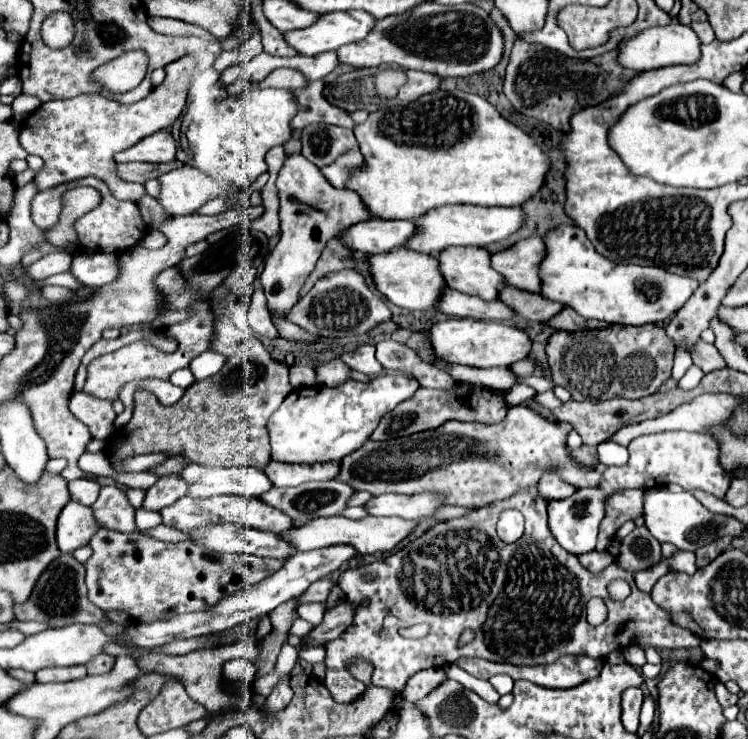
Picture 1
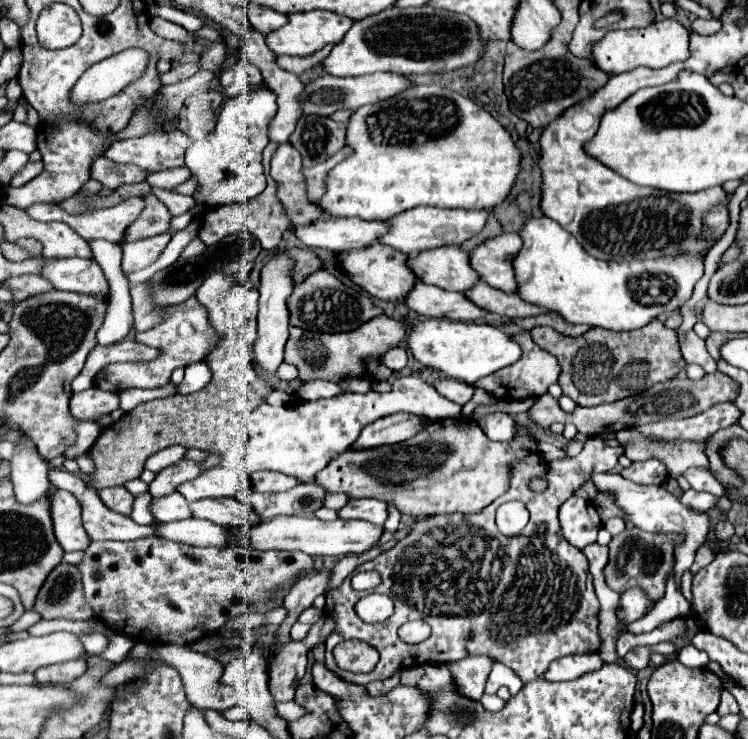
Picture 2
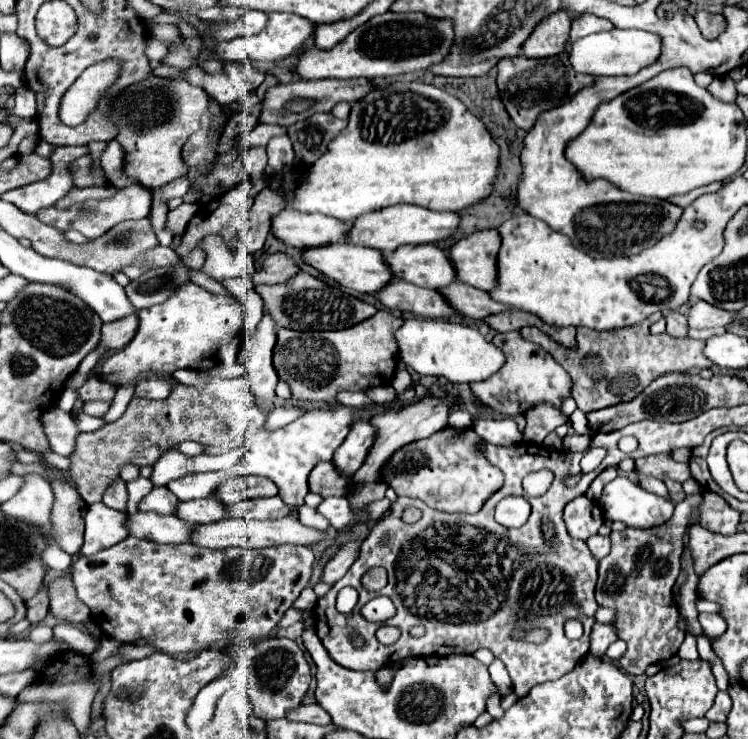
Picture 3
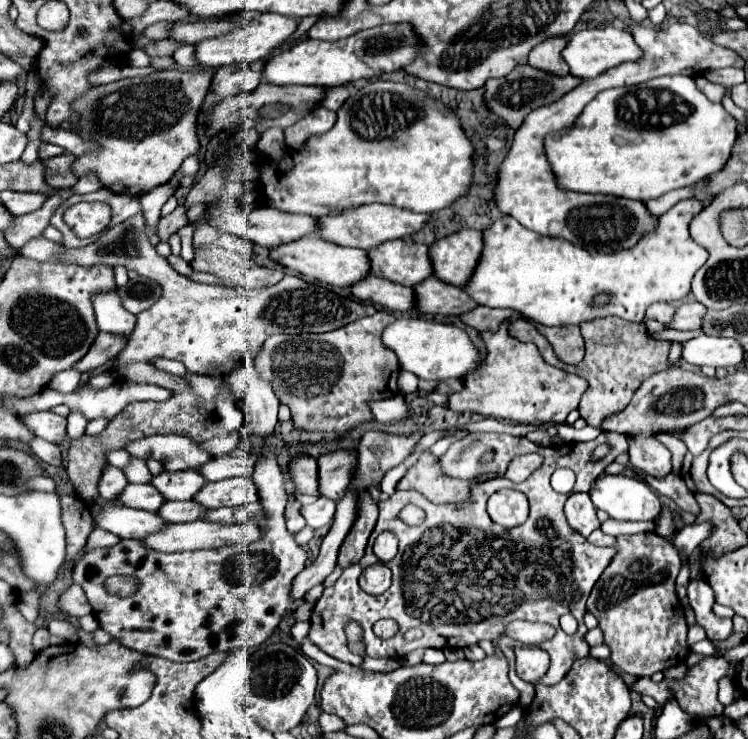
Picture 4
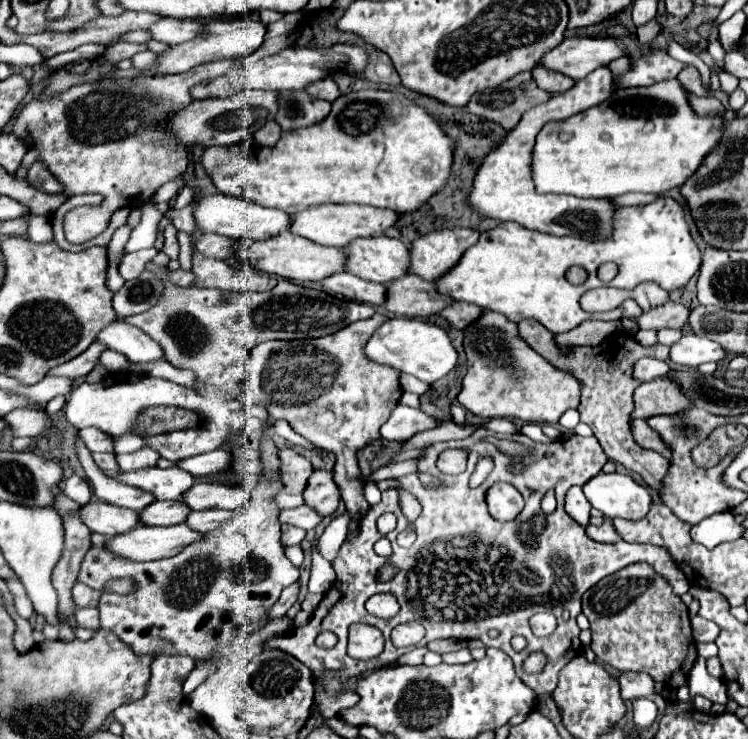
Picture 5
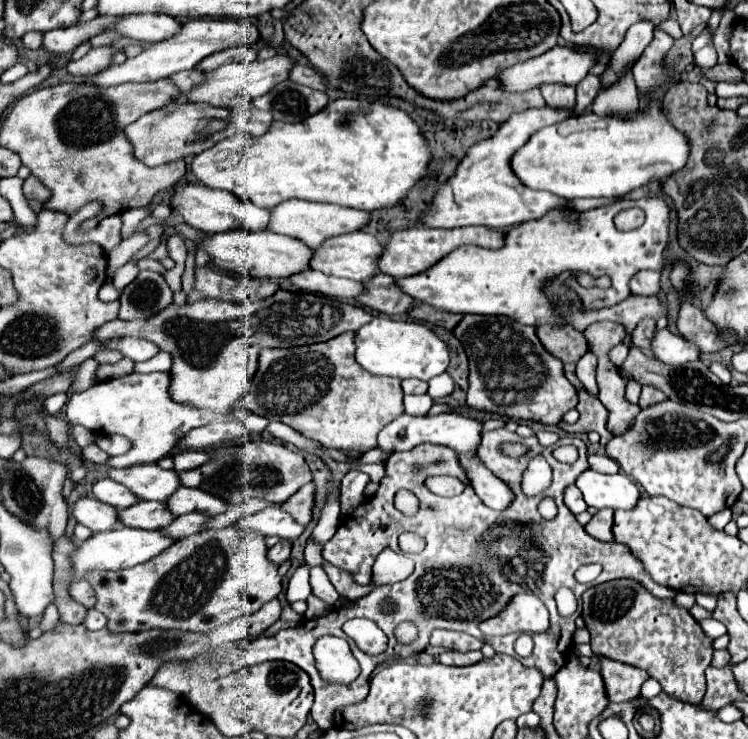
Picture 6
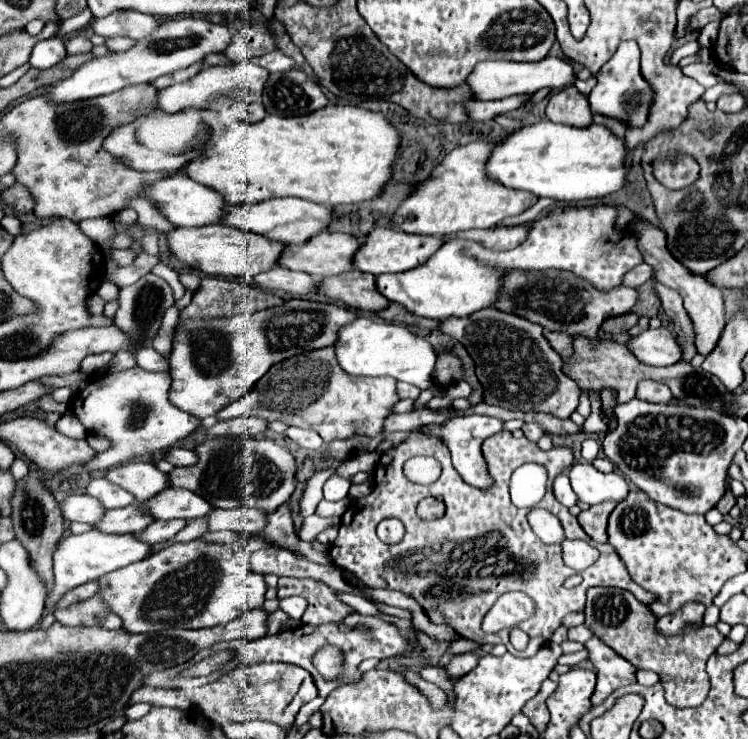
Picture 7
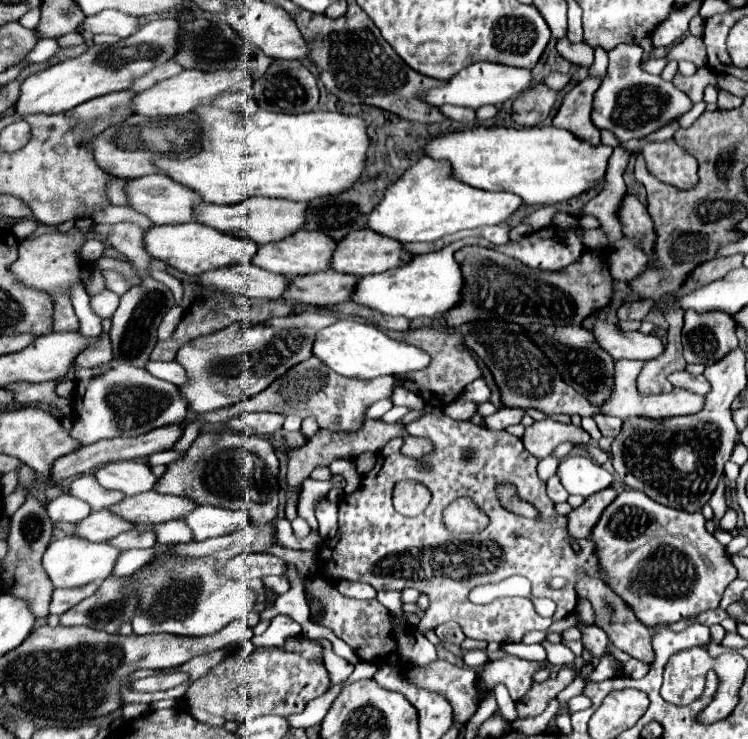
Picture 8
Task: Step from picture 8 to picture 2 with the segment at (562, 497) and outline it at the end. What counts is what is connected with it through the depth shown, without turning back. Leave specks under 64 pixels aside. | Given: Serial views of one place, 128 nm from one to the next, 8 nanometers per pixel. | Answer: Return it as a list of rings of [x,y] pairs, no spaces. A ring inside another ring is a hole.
[[[570,496],[558,510],[558,520],[562,536],[582,550],[584,546],[596,542],[600,530],[600,518],[592,502],[580,496]]]

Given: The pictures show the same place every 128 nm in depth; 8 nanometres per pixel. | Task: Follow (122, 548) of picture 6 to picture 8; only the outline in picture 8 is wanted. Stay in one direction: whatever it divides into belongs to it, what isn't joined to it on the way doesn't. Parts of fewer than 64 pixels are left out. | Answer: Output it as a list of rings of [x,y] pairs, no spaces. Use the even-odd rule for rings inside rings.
[[[66,536],[60,540],[54,540],[46,554],[44,554],[44,570],[48,572],[52,584],[56,588],[76,588],[84,586],[88,582],[102,582],[106,580],[120,556],[120,548],[108,544],[108,542],[90,542],[80,536]]]

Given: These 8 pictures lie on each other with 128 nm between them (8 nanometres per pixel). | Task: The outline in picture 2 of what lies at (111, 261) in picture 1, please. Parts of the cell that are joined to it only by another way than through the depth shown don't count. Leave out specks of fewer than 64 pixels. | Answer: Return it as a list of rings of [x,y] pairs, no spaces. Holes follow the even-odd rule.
[[[54,258],[42,268],[56,290],[108,296],[108,280],[94,258]]]

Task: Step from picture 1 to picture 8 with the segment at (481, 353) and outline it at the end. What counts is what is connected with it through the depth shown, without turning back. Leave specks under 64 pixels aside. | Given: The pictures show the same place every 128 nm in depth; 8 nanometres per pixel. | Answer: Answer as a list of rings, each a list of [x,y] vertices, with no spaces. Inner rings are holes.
[[[340,319],[340,322],[324,328],[314,344],[314,356],[324,360],[324,364],[328,364],[340,376],[360,380],[370,380],[384,374],[410,374],[424,370],[430,364],[430,356],[424,350],[400,340],[392,340],[374,324],[354,319]]]

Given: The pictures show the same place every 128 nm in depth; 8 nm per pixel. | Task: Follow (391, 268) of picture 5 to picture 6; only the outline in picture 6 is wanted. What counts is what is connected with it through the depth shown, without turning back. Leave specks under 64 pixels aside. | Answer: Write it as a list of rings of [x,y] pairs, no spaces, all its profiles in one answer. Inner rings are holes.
[[[352,232],[336,236],[316,250],[316,260],[312,260],[314,270],[364,282],[378,274],[378,258],[384,246],[372,234]]]

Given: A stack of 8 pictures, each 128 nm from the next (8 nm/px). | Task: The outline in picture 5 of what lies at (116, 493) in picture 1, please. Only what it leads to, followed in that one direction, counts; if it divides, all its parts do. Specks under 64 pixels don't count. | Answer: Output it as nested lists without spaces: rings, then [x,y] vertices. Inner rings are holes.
[[[92,454],[92,456],[94,456],[94,462],[100,466],[100,470],[102,470],[108,478],[116,478],[116,476],[120,474],[120,468],[118,468],[114,456],[108,456],[108,454]]]

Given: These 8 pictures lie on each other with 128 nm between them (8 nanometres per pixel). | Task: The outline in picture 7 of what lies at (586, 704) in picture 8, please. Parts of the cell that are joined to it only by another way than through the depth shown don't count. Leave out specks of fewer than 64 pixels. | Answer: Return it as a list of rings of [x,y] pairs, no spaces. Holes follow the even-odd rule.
[[[596,636],[586,642],[586,648],[590,652],[588,660],[598,672],[598,684],[596,692],[592,694],[592,704],[602,704],[616,688],[636,682],[636,668],[628,660],[618,656],[612,648],[602,644]]]

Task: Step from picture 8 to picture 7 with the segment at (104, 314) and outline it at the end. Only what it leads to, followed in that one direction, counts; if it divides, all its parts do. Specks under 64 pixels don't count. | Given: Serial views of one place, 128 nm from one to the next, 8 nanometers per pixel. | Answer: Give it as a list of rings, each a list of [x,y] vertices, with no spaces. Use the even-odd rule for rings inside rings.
[[[104,280],[104,284],[98,288],[98,294],[100,294],[106,302],[110,302],[110,300],[114,300],[114,298],[118,296],[118,286],[116,286],[114,282],[110,282],[110,280]]]

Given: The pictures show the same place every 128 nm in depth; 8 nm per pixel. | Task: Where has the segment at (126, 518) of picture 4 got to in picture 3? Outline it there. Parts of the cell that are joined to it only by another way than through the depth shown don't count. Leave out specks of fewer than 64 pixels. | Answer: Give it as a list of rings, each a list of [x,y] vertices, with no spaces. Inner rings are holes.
[[[138,512],[136,516],[128,516],[130,536],[152,540],[158,544],[182,544],[192,538],[196,530],[194,524],[178,518],[178,516],[156,516],[156,512]]]

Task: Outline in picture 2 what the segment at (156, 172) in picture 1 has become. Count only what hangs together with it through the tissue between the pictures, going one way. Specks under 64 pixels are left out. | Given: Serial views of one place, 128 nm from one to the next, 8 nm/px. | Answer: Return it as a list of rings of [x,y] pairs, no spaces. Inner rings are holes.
[[[106,156],[96,158],[92,164],[92,178],[102,182],[102,186],[110,188],[110,190],[116,190],[122,184],[144,182],[148,174],[150,172],[146,172],[138,166],[132,166],[132,164],[114,164]]]

